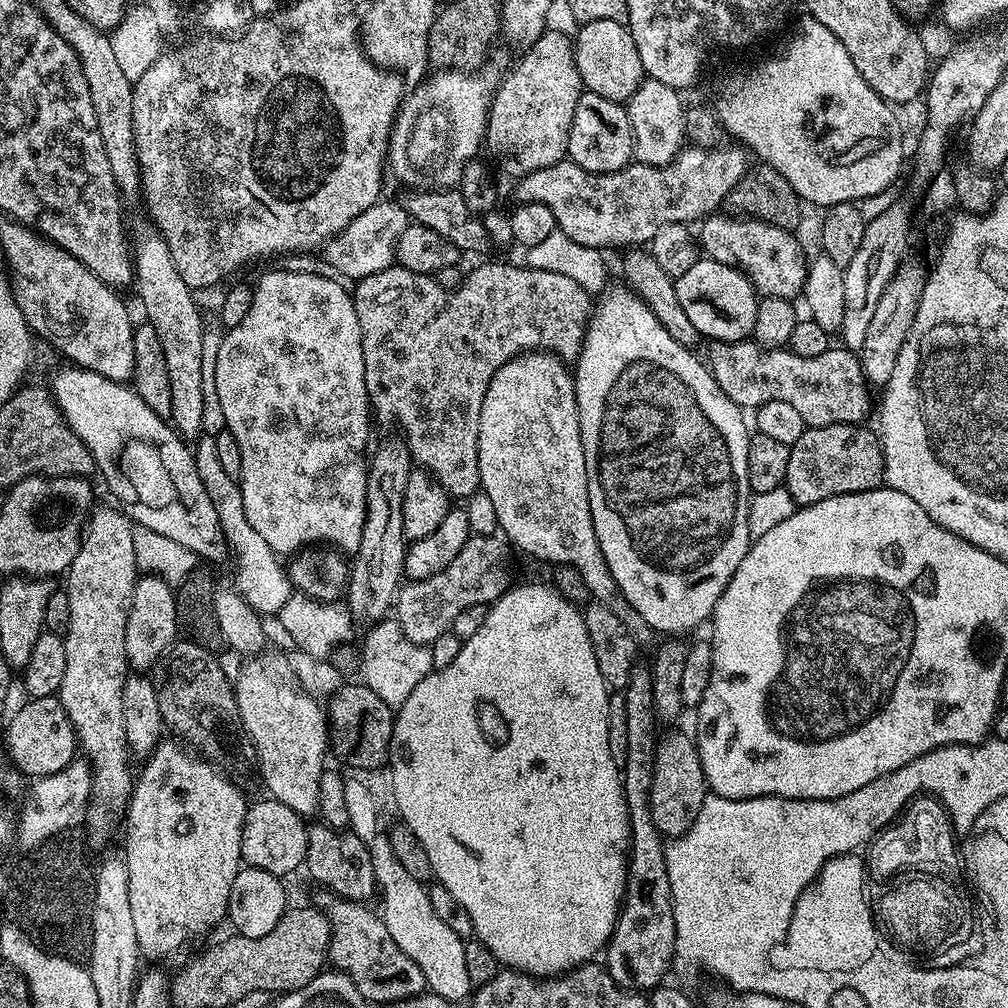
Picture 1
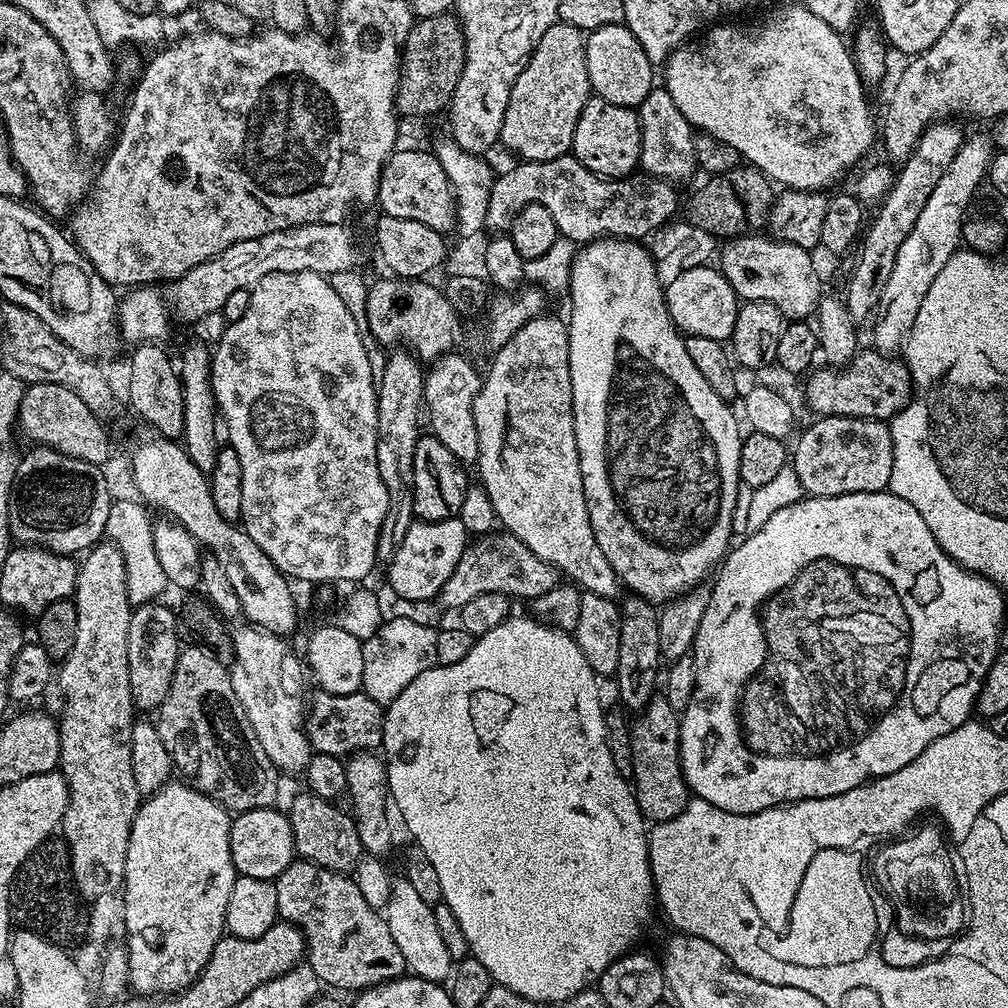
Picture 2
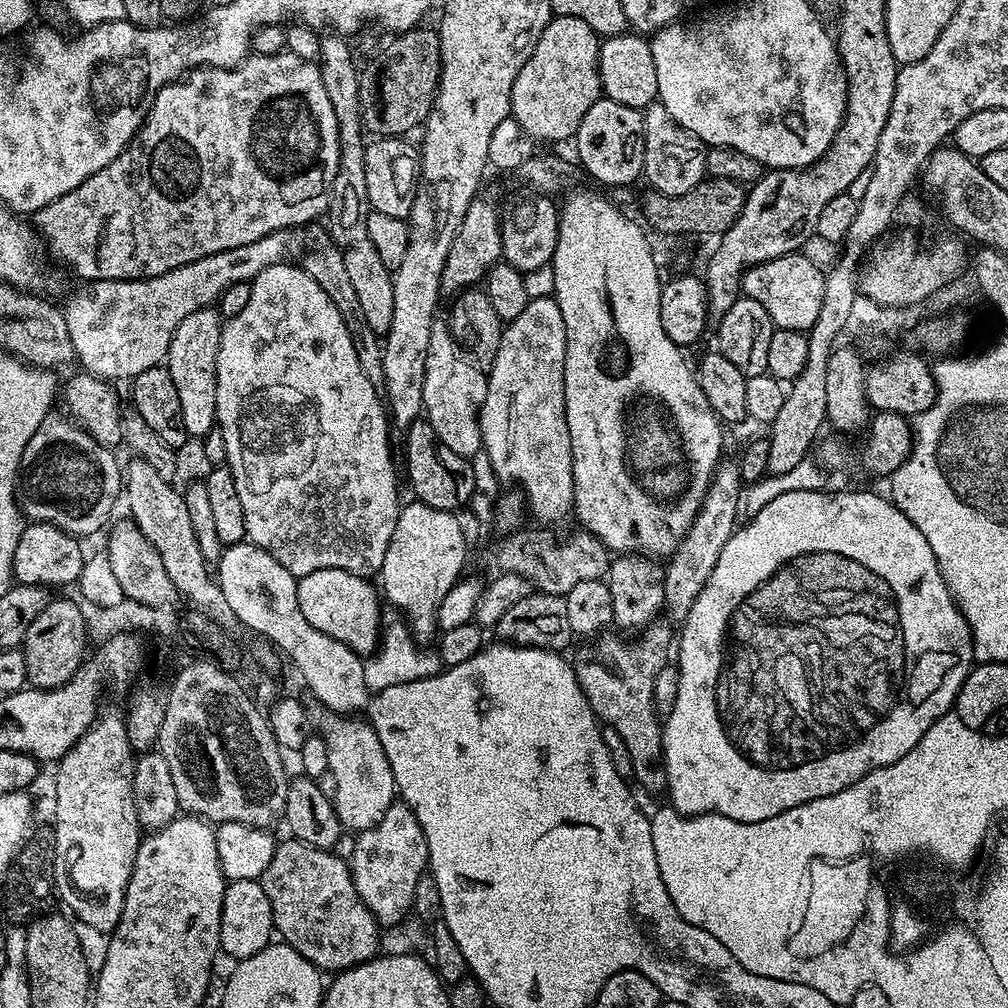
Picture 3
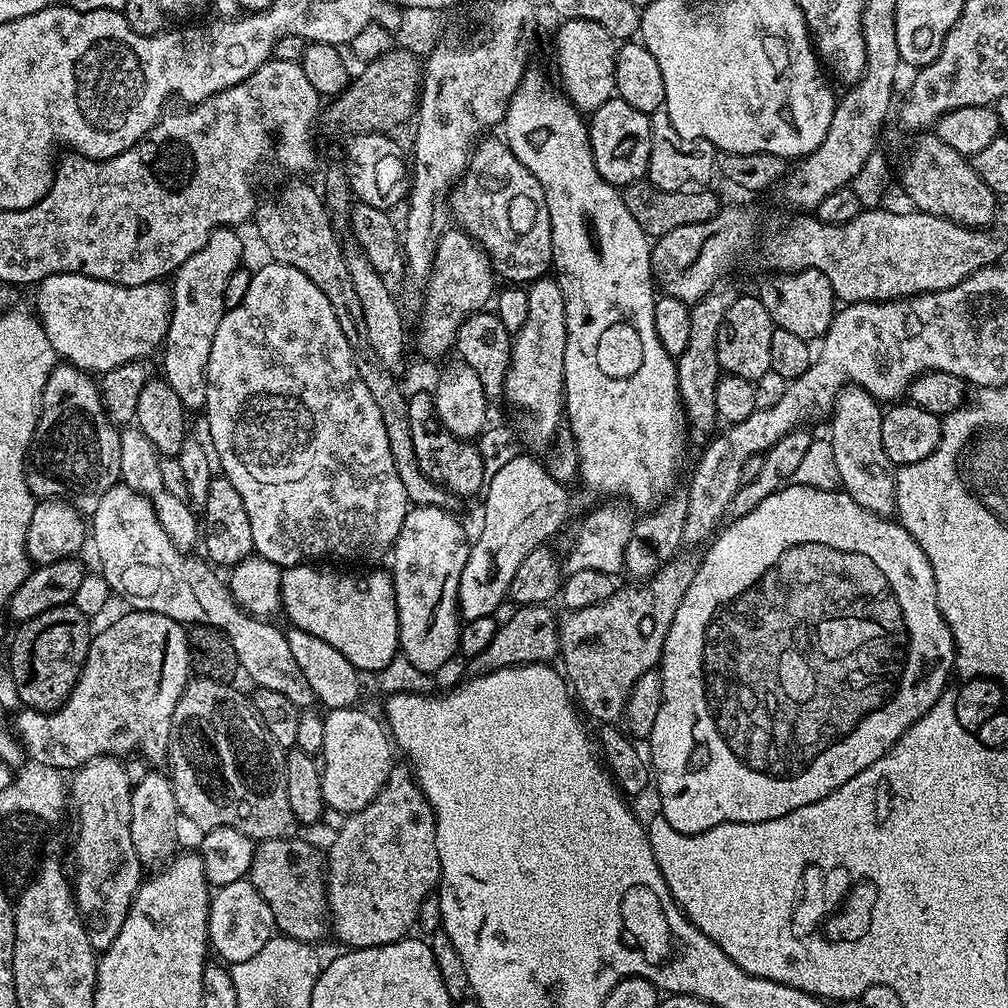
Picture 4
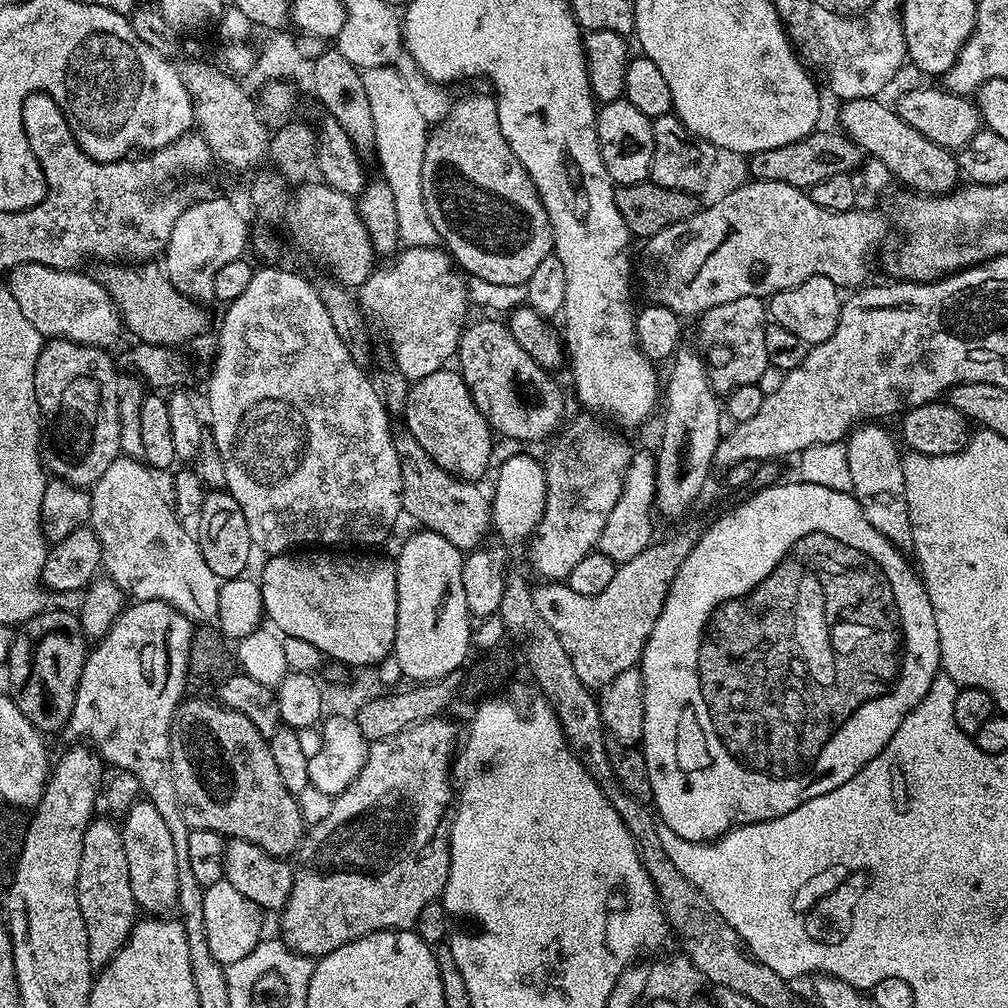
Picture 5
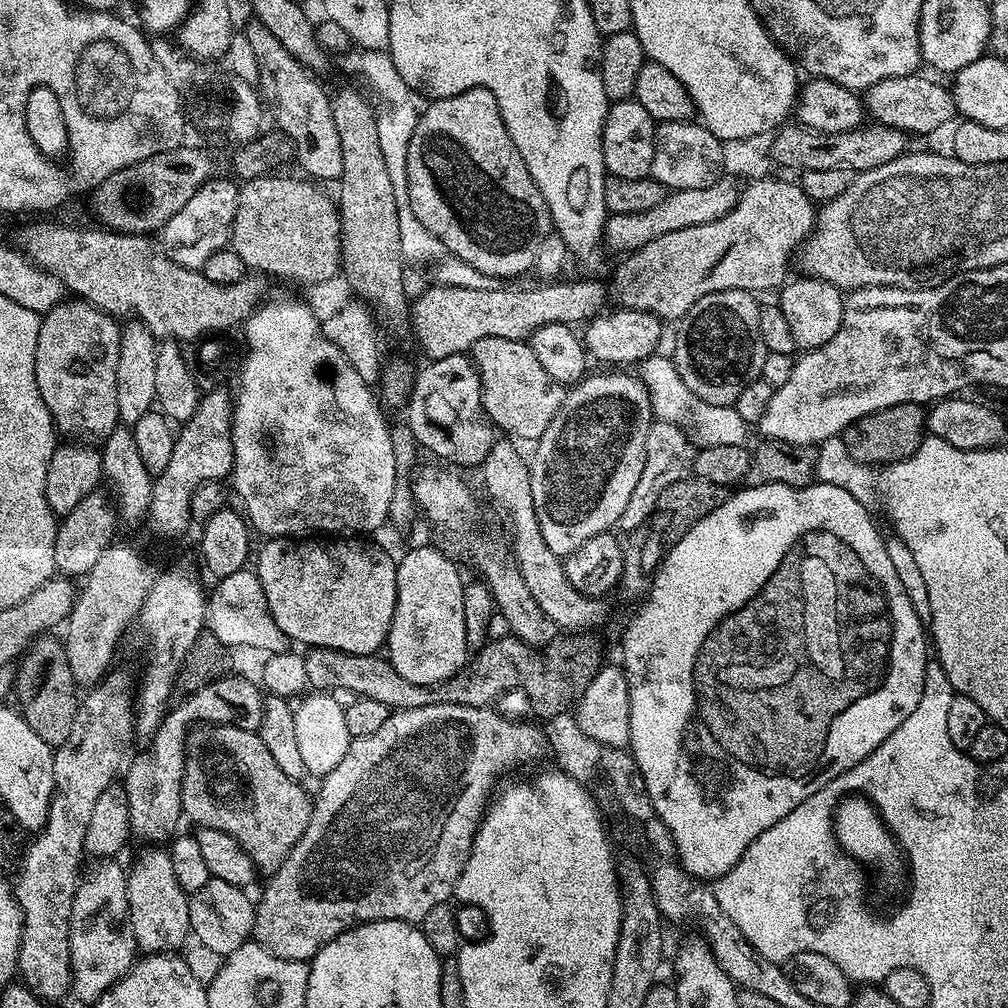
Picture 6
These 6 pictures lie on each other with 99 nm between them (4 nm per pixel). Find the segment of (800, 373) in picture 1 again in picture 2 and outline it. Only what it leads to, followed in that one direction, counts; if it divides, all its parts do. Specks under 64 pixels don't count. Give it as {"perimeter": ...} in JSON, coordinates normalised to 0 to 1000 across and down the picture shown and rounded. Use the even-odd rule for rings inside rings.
{"perimeter":[[[861,343],[858,349],[857,346],[850,348],[842,361],[811,364],[802,375],[798,381],[798,393],[813,413],[854,413],[860,417],[881,419],[904,399],[907,388],[905,372],[896,356],[865,343]]]}

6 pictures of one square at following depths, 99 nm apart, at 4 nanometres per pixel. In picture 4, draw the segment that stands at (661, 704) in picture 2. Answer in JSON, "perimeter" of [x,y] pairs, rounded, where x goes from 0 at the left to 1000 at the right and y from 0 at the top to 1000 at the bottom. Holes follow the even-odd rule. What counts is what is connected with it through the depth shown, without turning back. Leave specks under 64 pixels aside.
{"perimeter":[[[672,551],[642,575],[628,578],[628,583],[612,582],[601,597],[569,603],[555,612],[558,667],[580,711],[588,710],[595,718],[611,718],[618,711],[629,677],[655,658],[665,617],[669,617],[673,601],[688,577],[690,562],[689,555]]]}

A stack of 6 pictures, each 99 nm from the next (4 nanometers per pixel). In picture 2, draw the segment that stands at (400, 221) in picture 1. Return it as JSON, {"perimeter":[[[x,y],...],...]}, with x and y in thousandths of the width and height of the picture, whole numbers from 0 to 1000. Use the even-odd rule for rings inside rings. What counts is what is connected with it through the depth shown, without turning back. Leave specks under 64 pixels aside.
{"perimeter":[[[340,221],[301,222],[295,226],[272,228],[272,232],[260,232],[260,236],[255,238],[232,240],[232,244],[220,248],[218,254],[213,254],[192,264],[192,268],[188,268],[174,279],[170,283],[171,302],[181,316],[202,317],[205,313],[212,313],[213,310],[215,313],[221,307],[224,296],[228,296],[228,292],[232,292],[232,288],[248,288],[257,278],[264,276],[264,272],[313,270],[316,274],[329,276],[332,275],[332,270],[345,270],[353,262],[353,238],[349,235],[348,228],[341,225]]]}

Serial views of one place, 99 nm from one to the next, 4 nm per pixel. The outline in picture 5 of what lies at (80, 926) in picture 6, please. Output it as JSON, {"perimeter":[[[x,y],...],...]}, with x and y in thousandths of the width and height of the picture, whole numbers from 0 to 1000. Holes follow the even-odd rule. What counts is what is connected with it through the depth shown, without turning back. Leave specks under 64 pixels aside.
{"perimeter":[[[92,813],[91,818],[85,823],[81,855],[77,859],[77,899],[81,903],[81,915],[85,915],[85,931],[92,958],[105,957],[115,949],[137,912],[133,883],[129,883],[129,859],[125,859],[125,839],[119,822],[120,818],[116,814],[114,817],[111,813]]]}

